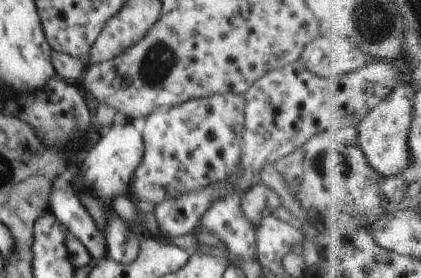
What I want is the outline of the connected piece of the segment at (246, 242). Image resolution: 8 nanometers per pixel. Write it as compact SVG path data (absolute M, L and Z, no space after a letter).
M237 190L225 198L215 201L201 217L200 224L197 226L195 232L199 229L207 229L213 234L216 234L226 246L226 250L230 255L243 257L246 260L255 256L256 254L256 229L250 220L243 214L241 210L241 196L243 192Z

